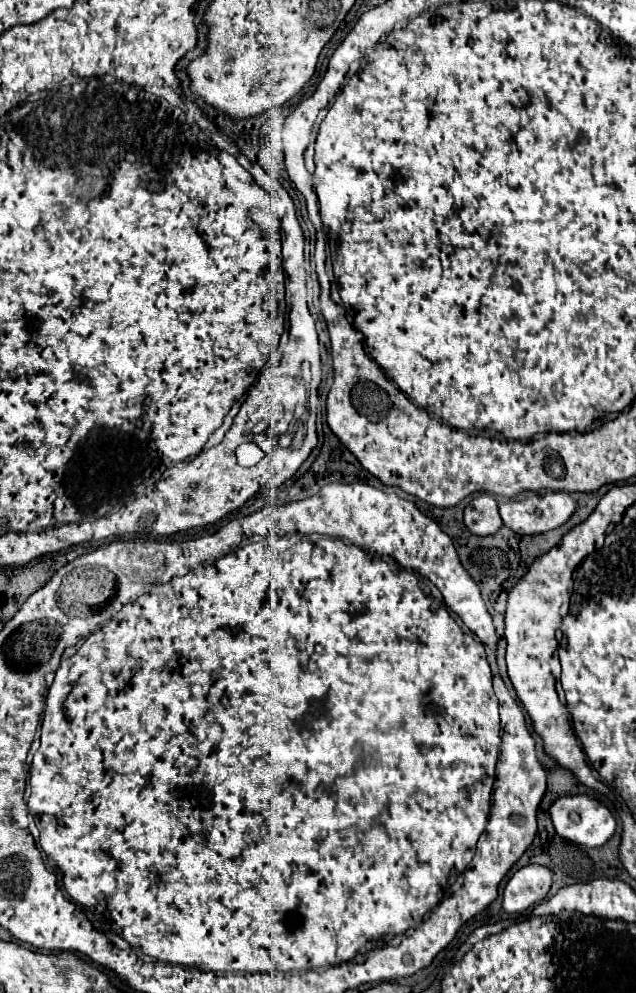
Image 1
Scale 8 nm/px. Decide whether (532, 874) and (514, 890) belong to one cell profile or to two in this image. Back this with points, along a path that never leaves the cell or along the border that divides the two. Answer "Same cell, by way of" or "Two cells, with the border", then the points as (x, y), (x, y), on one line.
Same cell, by way of (522, 883)

